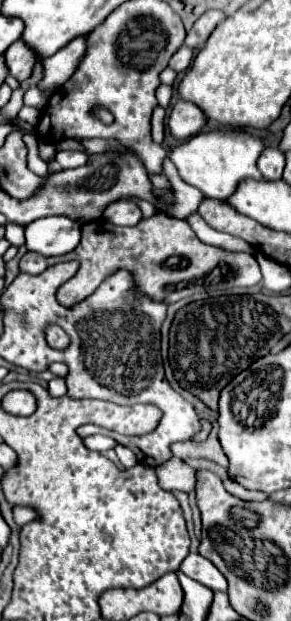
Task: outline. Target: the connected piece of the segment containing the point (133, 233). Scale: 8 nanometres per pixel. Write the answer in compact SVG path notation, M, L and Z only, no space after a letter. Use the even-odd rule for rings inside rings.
M164 212L154 214L152 218L142 218L136 226L132 228L116 228L110 226L104 220L88 222L82 226L82 240L80 244L64 254L64 256L42 256L38 252L26 252L26 256L20 260L20 270L28 274L40 274L48 266L56 262L68 262L68 260L80 260L80 270L76 272L74 278L64 282L58 290L58 300L64 306L72 306L84 298L88 298L106 278L108 274L116 272L118 268L126 268L134 274L138 290L144 294L150 294L154 300L164 300L172 302L174 298L174 288L180 282L196 282L204 280L214 272L214 268L222 270L220 282L226 288L234 286L254 286L262 280L260 266L252 254L246 252L226 252L216 246L208 246L196 238L192 228L188 226L186 220L172 218Z

